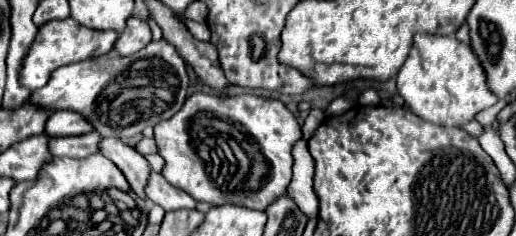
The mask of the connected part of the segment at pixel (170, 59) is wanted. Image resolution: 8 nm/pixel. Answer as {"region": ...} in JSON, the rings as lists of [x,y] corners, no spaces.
{"region":[[[159,40],[133,56],[119,56],[111,50],[85,62],[61,66],[51,74],[47,86],[33,92],[29,100],[41,108],[51,106],[51,110],[79,112],[101,136],[127,140],[141,134],[145,126],[155,126],[171,118],[185,102],[187,84],[183,58],[167,40]]]}

